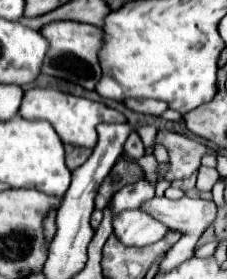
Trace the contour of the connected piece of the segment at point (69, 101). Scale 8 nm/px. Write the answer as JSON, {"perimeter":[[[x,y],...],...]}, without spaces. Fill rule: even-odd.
{"perimeter":[[[31,88],[23,94],[23,102],[19,108],[19,116],[23,116],[25,120],[47,120],[51,122],[51,126],[55,128],[55,132],[59,134],[59,138],[65,144],[75,144],[75,146],[85,146],[85,148],[93,148],[97,142],[97,134],[95,134],[95,126],[101,122],[123,122],[123,114],[101,104],[101,102],[93,102],[87,98],[79,98],[73,94],[65,94],[57,88]]]}

